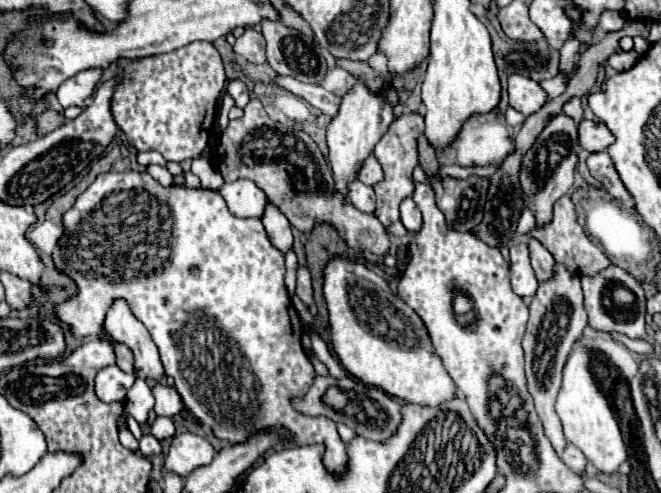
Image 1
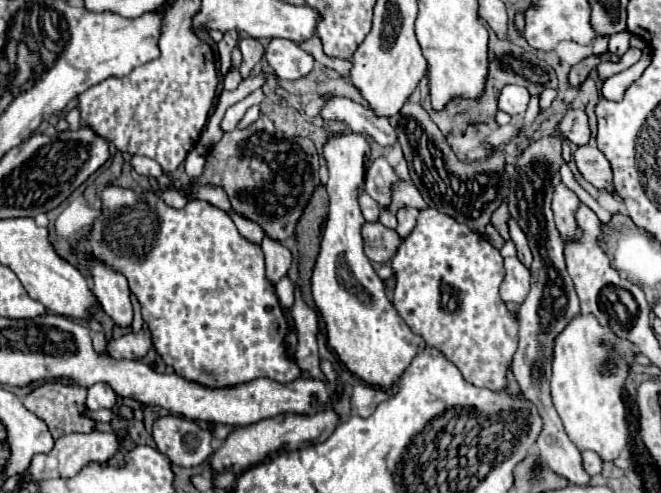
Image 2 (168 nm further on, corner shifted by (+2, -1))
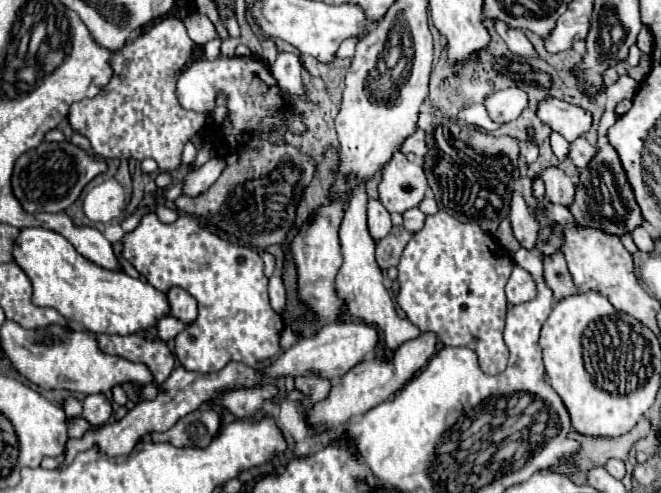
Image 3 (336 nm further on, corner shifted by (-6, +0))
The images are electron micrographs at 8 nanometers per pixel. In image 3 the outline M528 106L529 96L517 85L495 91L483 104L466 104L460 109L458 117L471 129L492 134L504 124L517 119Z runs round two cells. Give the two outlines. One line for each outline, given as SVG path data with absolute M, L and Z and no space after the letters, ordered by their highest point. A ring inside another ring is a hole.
M517 85L495 91L482 105L487 108L493 121L507 124L517 119L521 112L530 106L530 102L527 93Z
M466 104L464 108L460 109L458 117L463 124L467 124L471 129L488 132L488 134L504 127L504 124L491 119L487 108L482 104Z

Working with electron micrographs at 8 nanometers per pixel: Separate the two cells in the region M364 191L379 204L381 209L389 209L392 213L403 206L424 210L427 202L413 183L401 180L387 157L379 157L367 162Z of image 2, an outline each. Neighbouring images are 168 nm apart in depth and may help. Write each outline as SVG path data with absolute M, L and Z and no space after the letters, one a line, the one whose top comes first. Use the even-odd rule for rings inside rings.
M379 157L373 162L367 162L364 191L379 204L381 209L388 209L392 201L393 188L399 182L387 157Z
M399 179L399 182L395 183L393 188L392 201L388 209L392 213L397 213L397 210L403 206L417 208L420 211L428 208L427 202L425 202L417 187L411 182L408 183Z

